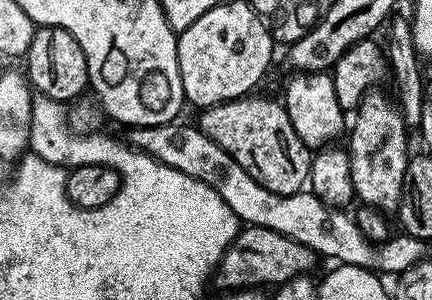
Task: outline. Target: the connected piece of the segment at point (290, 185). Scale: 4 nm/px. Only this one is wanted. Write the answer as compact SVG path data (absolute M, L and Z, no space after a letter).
M255 98L230 99L228 103L200 110L197 125L217 145L224 147L253 181L265 185L265 189L282 195L304 190L311 177L312 148L297 137L297 129L293 129L293 121L289 121L289 113L278 98Z

